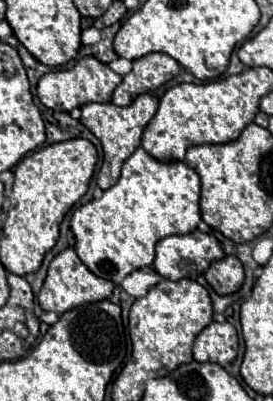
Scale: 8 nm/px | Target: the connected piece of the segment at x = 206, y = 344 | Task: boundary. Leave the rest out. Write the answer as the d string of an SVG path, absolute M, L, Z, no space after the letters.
M211 323L195 339L193 359L229 365L237 357L237 331L231 323Z

